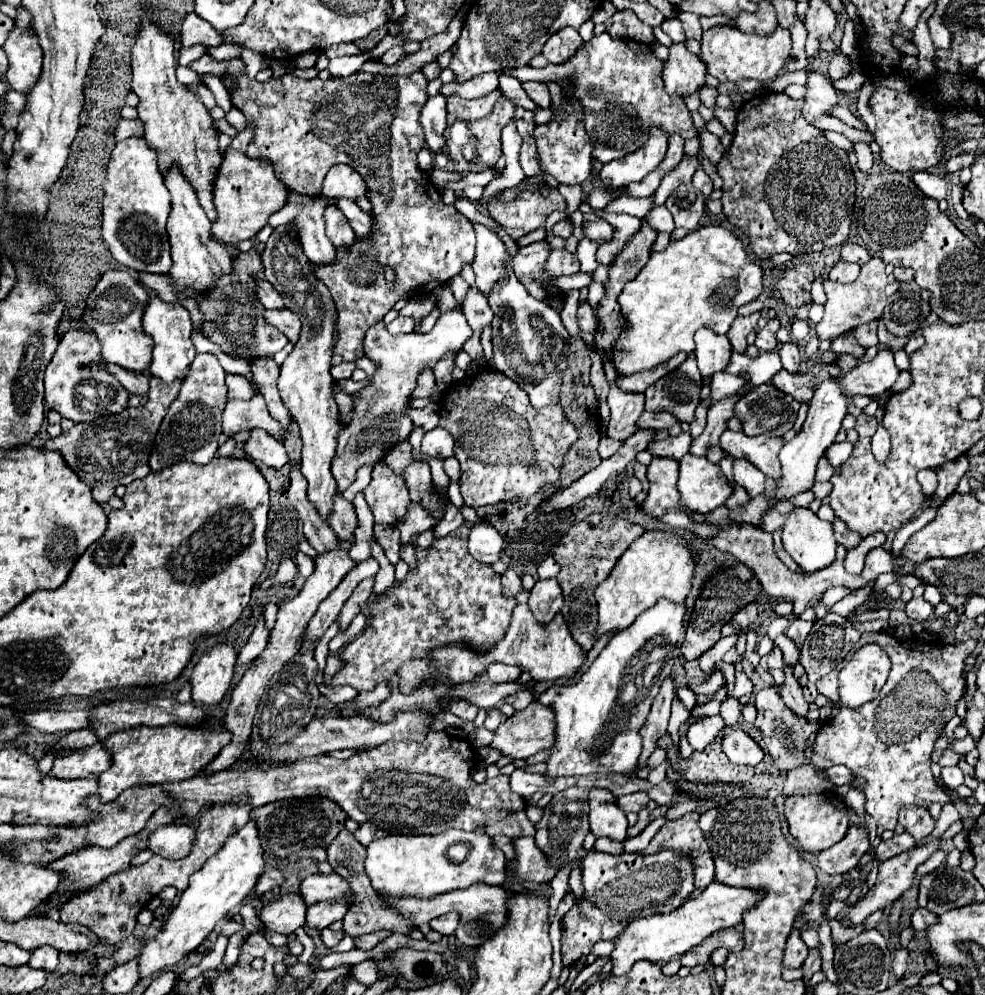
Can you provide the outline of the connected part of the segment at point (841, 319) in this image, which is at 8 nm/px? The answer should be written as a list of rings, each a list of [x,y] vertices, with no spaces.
[[[874,256],[868,264],[862,266],[860,276],[852,284],[836,284],[830,280],[824,280],[824,292],[828,296],[824,304],[824,318],[816,326],[816,334],[820,340],[832,340],[836,336],[842,336],[846,332],[852,332],[856,326],[866,324],[870,320],[878,320],[882,316],[884,304],[886,304],[886,272],[884,272],[884,262]]]

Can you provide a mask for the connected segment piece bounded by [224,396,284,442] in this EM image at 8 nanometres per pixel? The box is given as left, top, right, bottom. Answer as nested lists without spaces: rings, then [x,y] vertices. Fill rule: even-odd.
[[[254,396],[252,400],[230,400],[224,410],[224,434],[234,436],[240,430],[262,428],[272,438],[282,442],[282,426],[268,414],[266,402],[262,396]]]

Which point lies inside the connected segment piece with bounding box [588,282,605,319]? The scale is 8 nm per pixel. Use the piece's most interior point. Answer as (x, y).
(596, 290)

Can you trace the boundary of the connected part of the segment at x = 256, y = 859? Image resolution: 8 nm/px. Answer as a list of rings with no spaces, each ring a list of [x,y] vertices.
[[[250,820],[238,834],[230,836],[222,850],[206,860],[206,864],[190,876],[190,886],[182,892],[178,906],[164,920],[162,930],[150,940],[146,940],[144,948],[138,954],[138,972],[140,978],[152,976],[154,972],[178,964],[184,956],[188,956],[204,938],[212,932],[216,922],[228,916],[228,912],[238,906],[246,894],[254,888],[258,876],[264,872],[266,858],[262,854],[256,824]]]

